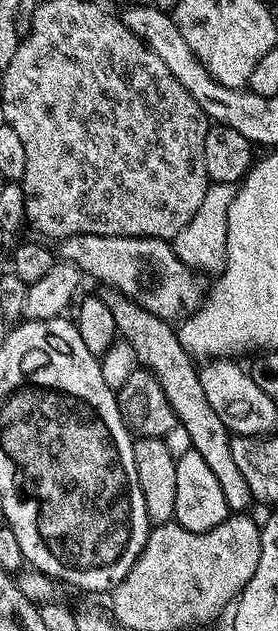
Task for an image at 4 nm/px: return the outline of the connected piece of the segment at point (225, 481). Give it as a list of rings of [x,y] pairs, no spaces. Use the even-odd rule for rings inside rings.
[[[106,290],[103,298],[107,309],[111,309],[111,317],[115,317],[118,336],[134,351],[136,362],[159,381],[171,405],[173,416],[183,429],[187,429],[191,437],[193,450],[199,453],[199,457],[203,457],[203,461],[207,461],[211,473],[215,473],[215,481],[219,481],[223,497],[227,497],[230,512],[248,512],[249,506],[254,506],[255,500],[247,485],[247,477],[239,473],[239,465],[235,465],[235,457],[231,457],[231,433],[227,425],[219,421],[215,409],[211,409],[210,403],[207,402],[198,364],[194,356],[183,349],[181,336],[175,330],[174,324],[170,320],[155,317],[155,313],[131,301],[120,291]]]

